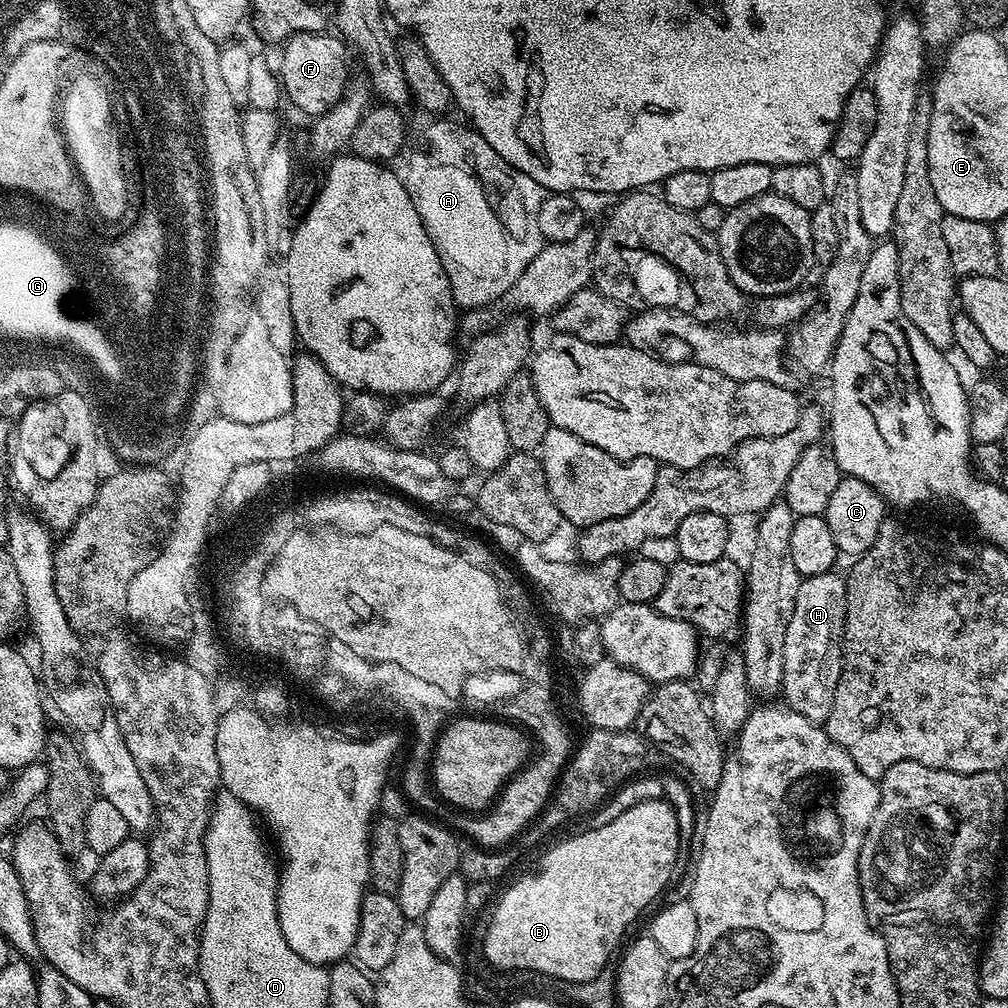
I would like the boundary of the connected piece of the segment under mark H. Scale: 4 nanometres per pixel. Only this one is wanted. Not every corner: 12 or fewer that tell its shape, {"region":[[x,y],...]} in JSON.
{"region":[[845,577],[801,579],[782,700],[819,725],[842,667]]}

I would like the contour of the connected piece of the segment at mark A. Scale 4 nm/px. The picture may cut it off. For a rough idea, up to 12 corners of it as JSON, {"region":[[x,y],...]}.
{"region":[[456,168],[406,176],[464,310],[508,291],[502,222]]}

